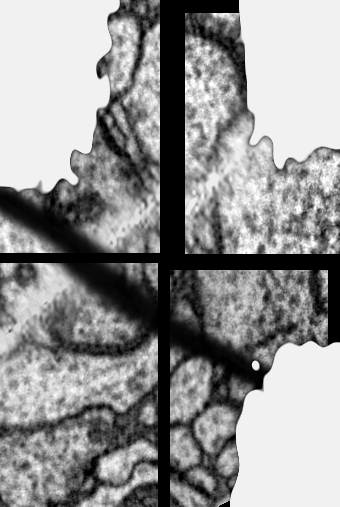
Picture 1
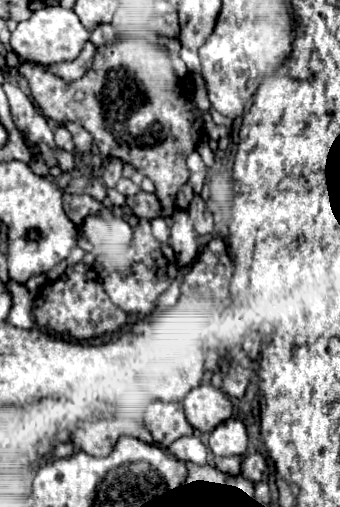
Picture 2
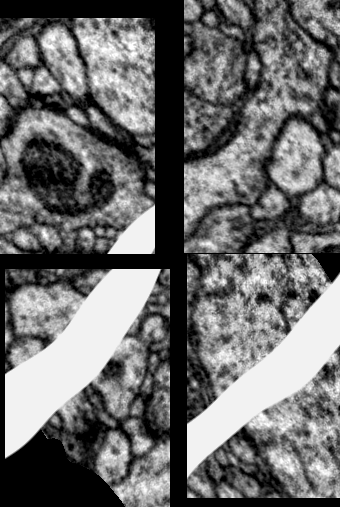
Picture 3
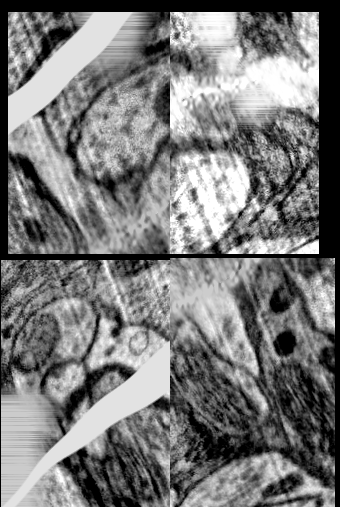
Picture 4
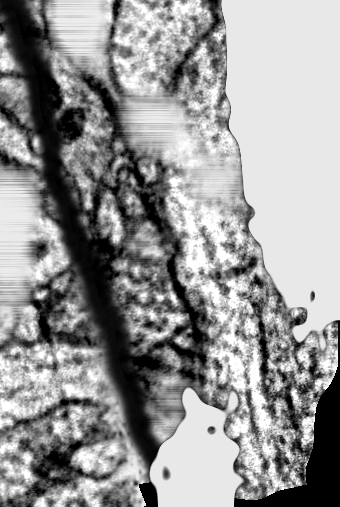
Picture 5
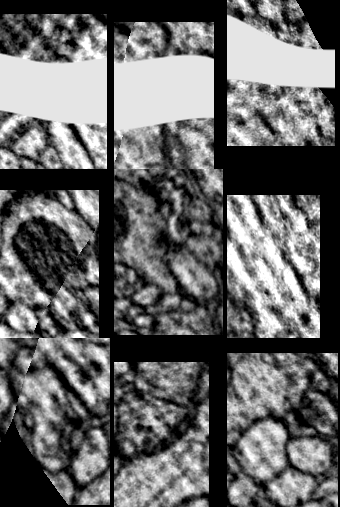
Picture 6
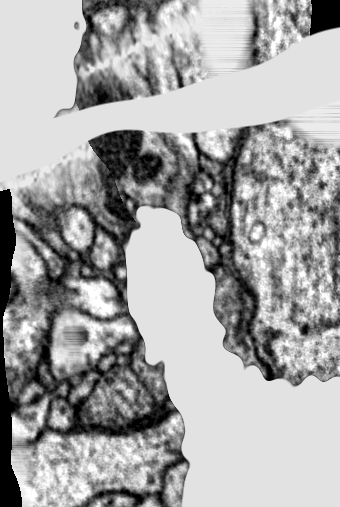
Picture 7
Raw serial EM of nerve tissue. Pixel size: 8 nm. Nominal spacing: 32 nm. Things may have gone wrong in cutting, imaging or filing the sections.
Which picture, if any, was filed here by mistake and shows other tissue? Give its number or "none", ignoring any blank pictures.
4

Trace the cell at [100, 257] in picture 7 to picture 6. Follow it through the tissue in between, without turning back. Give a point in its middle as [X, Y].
[65, 302]

